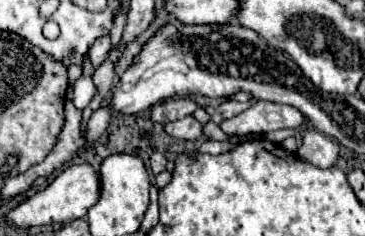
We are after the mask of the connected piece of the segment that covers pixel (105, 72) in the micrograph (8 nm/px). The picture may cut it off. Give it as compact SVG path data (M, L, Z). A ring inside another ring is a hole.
M111 50L109 56L107 56L107 60L105 60L105 62L95 70L95 74L93 74L95 98L93 98L93 102L81 112L81 116L83 116L83 130L87 128L87 116L91 116L91 112L95 112L95 108L99 108L99 106L103 104L105 96L107 96L109 90L111 90L111 80L113 80L113 74L115 74L115 62L117 62L119 56L121 56L121 50Z

